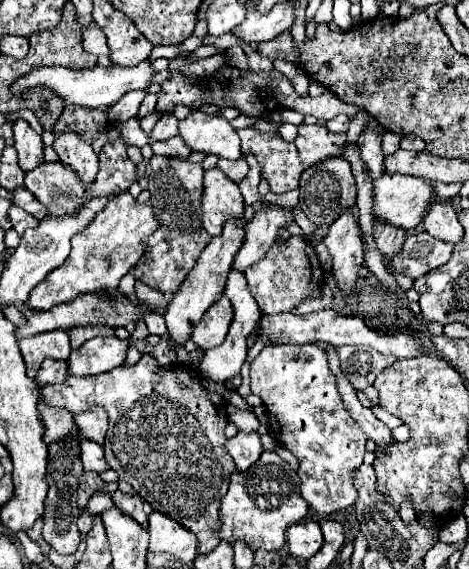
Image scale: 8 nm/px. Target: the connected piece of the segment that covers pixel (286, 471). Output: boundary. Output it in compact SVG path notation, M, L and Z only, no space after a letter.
M263 451L263 455L259 457L259 461L253 463L247 471L243 471L243 473L235 471L231 475L229 489L223 495L223 499L221 499L221 529L219 529L219 535L227 543L233 543L233 541L241 539L253 551L257 551L257 549L279 551L285 545L285 531L291 525L303 521L303 517L307 515L307 511L309 511L309 505L305 503L305 499L299 493L299 477L297 477L297 473L275 451Z

